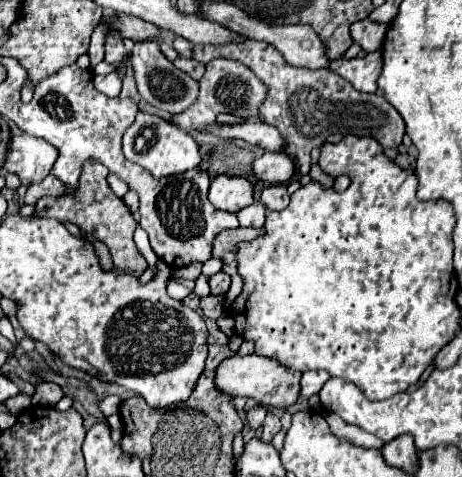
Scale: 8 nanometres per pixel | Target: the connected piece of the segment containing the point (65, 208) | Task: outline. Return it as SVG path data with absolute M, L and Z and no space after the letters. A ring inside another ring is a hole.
M87 161L75 193L63 195L63 197L41 197L35 203L33 215L35 217L55 217L63 223L73 221L89 237L95 237L97 241L103 241L109 247L115 269L129 271L133 275L141 275L149 265L133 241L133 231L135 231L137 223L135 223L131 211L127 209L127 205L111 191L111 187L107 183L107 175L109 175L109 171L103 165L99 165L95 161Z

